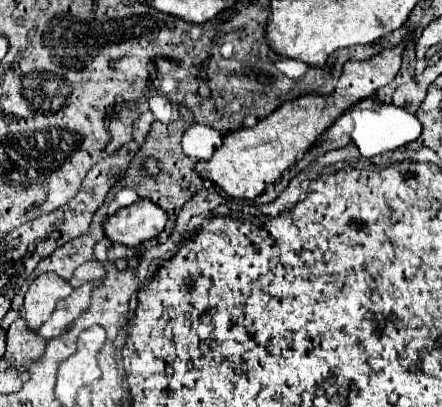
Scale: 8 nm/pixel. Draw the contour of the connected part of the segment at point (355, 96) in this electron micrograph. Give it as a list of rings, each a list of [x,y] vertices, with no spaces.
[[[410,34],[406,42],[390,50],[384,50],[364,62],[348,60],[344,64],[344,72],[336,84],[334,94],[300,96],[292,102],[284,102],[270,116],[258,120],[252,128],[240,128],[236,132],[230,132],[224,138],[224,144],[212,154],[210,160],[202,160],[194,166],[196,174],[200,178],[212,180],[216,186],[220,186],[226,194],[234,198],[250,198],[250,200],[256,198],[258,194],[264,192],[268,184],[276,182],[282,176],[282,172],[288,170],[338,116],[342,116],[350,106],[358,104],[360,100],[374,96],[378,88],[394,80],[396,72],[400,70],[402,46],[406,46],[412,40],[414,34]]]

